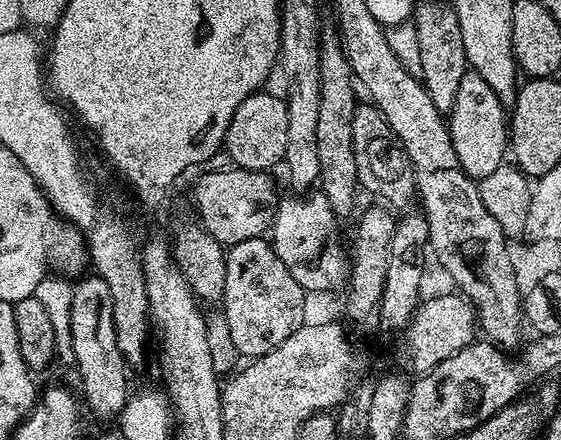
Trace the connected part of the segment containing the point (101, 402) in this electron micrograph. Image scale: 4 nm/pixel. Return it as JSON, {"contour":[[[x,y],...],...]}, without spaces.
{"contour":[[[88,275],[75,281],[74,302],[70,306],[70,338],[76,359],[74,371],[80,375],[79,395],[82,400],[84,395],[83,403],[86,408],[88,403],[89,410],[98,419],[115,421],[130,395],[128,389],[130,370],[118,350],[118,338],[114,330],[114,310],[110,302],[110,286],[106,286],[106,282],[100,276]]]}

